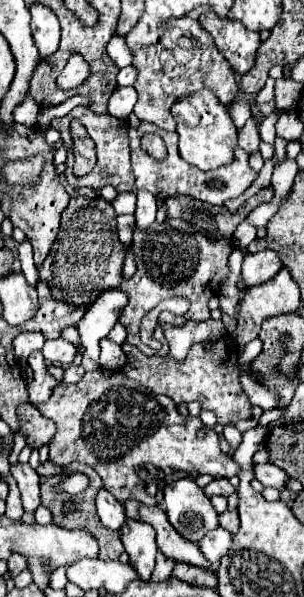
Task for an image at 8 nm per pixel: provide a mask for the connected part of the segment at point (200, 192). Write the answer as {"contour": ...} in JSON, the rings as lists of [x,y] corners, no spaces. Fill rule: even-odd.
{"contour":[[[140,121],[138,127],[128,125],[128,131],[138,131],[140,137],[146,131],[152,131],[152,133],[158,133],[164,139],[164,143],[166,143],[168,157],[162,163],[156,163],[154,159],[146,157],[146,153],[142,153],[140,149],[132,151],[132,169],[134,169],[134,175],[136,175],[136,187],[150,191],[158,201],[164,201],[164,199],[174,197],[174,195],[190,195],[194,199],[208,201],[212,205],[222,205],[226,199],[240,197],[252,185],[252,181],[256,179],[256,173],[248,167],[248,153],[244,149],[238,149],[234,153],[234,163],[218,167],[218,169],[212,169],[212,171],[200,171],[194,165],[186,163],[178,155],[178,133],[176,131],[164,131],[158,125],[148,123],[148,121]]]}

